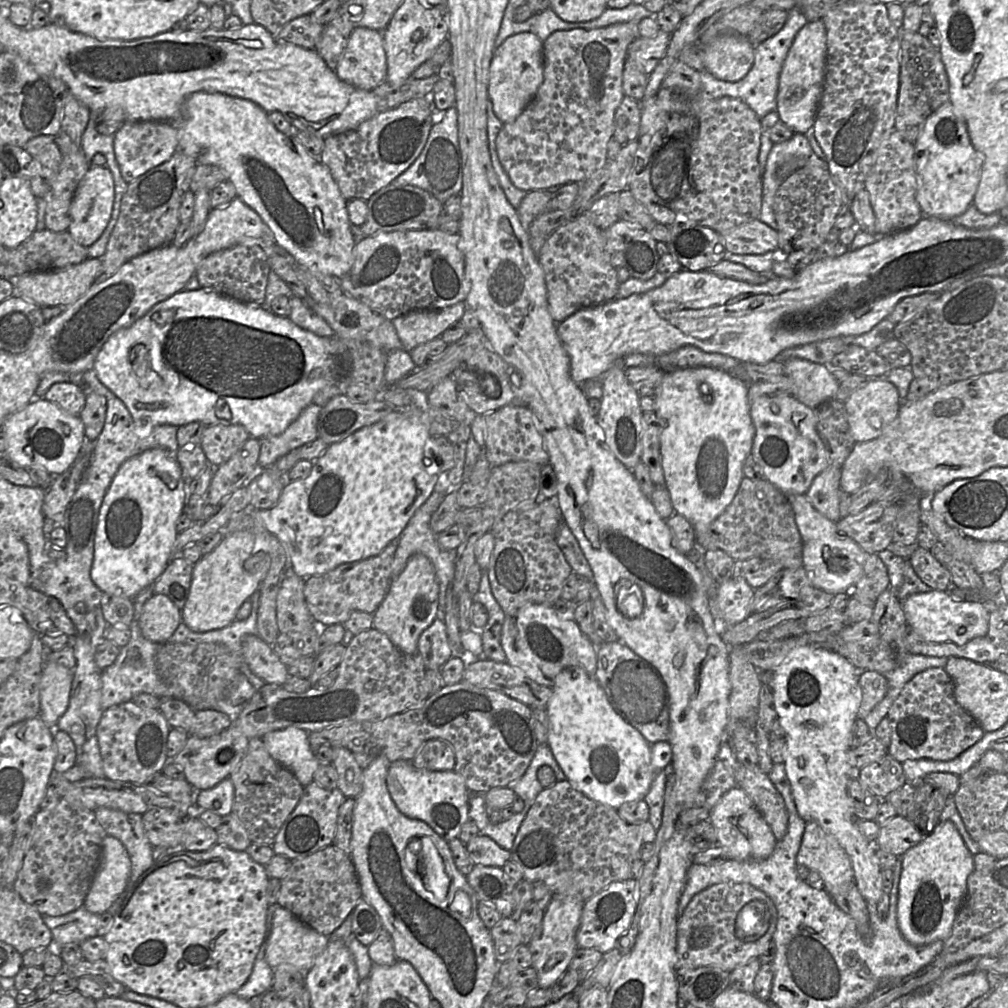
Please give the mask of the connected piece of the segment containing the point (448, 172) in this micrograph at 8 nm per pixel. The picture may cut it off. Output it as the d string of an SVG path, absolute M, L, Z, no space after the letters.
M455 106L435 117L427 142L414 163L392 183L421 188L440 202L459 195L463 187L463 159L458 139L458 115Z

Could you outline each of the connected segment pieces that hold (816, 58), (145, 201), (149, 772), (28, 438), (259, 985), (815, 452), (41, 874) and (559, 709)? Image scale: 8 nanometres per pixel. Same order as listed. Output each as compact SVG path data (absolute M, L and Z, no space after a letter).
M822 20L807 23L796 35L783 64L777 92L776 112L780 122L794 133L805 134L814 127L823 93L827 54L826 29Z
M177 150L168 161L128 184L106 251L99 258L102 278L109 278L133 258L172 243L180 225L179 209L197 165L192 157Z
M133 700L105 710L97 727L105 778L148 784L167 764L167 739L170 729L159 709L142 708Z
M45 398L32 400L23 409L7 416L1 431L6 440L6 455L27 469L45 469L53 476L65 472L77 459L86 443L80 416L66 413Z
M267 936L261 945L252 972L246 981L235 993L244 998L251 999L258 995L264 995L272 989L274 984L273 968L265 960L265 952L267 946Z
M794 395L759 396L750 402L750 415L755 427L751 454L760 464L764 478L784 494L806 494L814 478L829 465L826 448L818 434L815 410Z
M61 799L52 809L39 810L33 817L33 837L13 889L41 915L62 916L80 908L90 890L102 858L107 833L96 818L95 811L81 804Z
M569 667L562 670L555 678L554 684L552 686L552 696L545 710L549 721L547 745L551 749L558 765L565 774L566 779L575 789L582 792L587 797L603 804L607 804L615 809L617 809L623 803L644 799L656 775L651 765L651 743L649 743L637 729L628 724L615 710L607 698L604 690L598 684L594 676L588 675L580 667Z

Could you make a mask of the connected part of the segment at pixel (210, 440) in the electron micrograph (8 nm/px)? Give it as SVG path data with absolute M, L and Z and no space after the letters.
M210 425L204 430L200 446L210 466L218 467L240 450L250 437L242 425Z

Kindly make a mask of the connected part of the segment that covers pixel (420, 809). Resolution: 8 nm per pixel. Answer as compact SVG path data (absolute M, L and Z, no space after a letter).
M396 760L390 763L386 784L392 800L401 813L428 824L446 840L458 838L462 826L470 819L471 791L461 775L451 771L431 771L417 768L411 761Z

